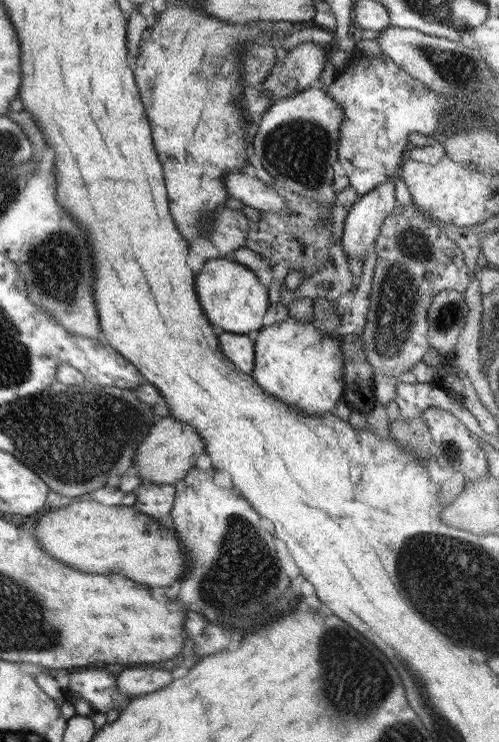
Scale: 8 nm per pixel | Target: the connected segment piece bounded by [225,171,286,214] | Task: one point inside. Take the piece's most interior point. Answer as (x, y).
(244, 186)

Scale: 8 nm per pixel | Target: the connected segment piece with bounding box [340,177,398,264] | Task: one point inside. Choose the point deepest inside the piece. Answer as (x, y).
(362, 224)

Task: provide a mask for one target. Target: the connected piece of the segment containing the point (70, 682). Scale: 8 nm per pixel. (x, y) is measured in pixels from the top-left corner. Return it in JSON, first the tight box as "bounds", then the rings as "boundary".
{"bounds":[63,668,133,714],"boundary":[[[92,668],[84,672],[73,670],[70,674],[66,674],[63,687],[66,692],[70,692],[70,696],[78,694],[86,702],[90,702],[96,713],[106,714],[112,708],[120,712],[124,710],[124,706],[130,704],[133,696],[120,693],[116,683],[117,676],[118,674],[105,668]]]}

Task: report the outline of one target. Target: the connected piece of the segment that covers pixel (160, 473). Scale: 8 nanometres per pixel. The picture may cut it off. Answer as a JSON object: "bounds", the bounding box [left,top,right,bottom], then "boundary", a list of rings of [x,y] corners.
{"bounds":[132,415,206,485],"boundary":[[[172,415],[161,417],[147,429],[146,435],[140,441],[142,444],[138,444],[132,456],[132,465],[138,467],[138,475],[142,477],[142,482],[173,485],[195,466],[198,456],[206,453],[204,439],[198,435],[198,431]]]}

